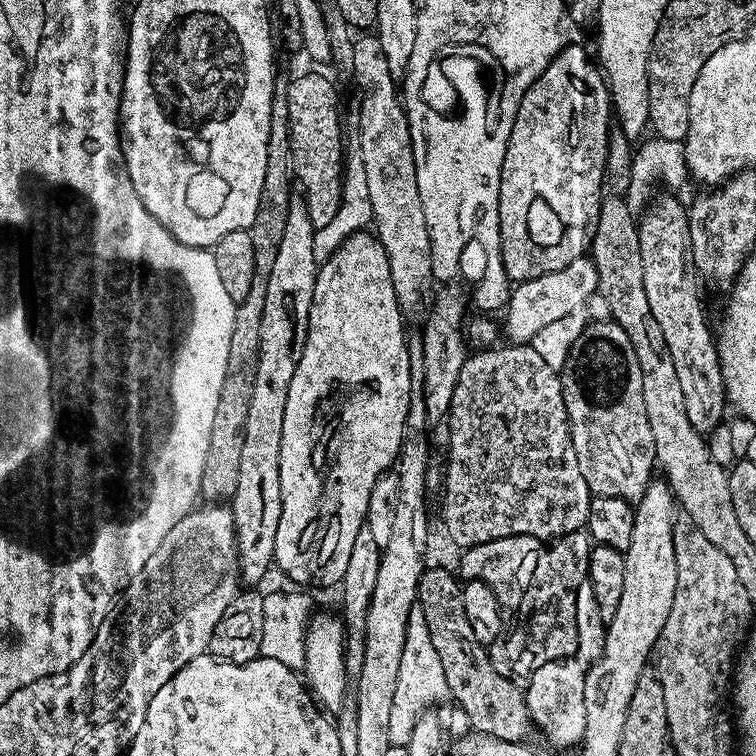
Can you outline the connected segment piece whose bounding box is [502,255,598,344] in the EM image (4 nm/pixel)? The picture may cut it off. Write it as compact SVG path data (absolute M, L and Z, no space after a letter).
M582 255L570 266L554 270L554 274L542 274L542 278L530 278L521 280L511 289L506 307L503 309L504 324L502 320L502 332L508 335L507 339L514 344L527 344L538 334L538 330L550 326L550 322L566 320L577 315L576 312L591 296L595 297L598 292L598 270L594 262L587 256Z

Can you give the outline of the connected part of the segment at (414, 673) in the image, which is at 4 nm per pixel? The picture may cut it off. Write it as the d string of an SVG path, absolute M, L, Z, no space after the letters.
M418 603L410 610L410 622L406 630L406 646L402 649L402 666L398 669L398 686L394 686L394 706L390 709L390 742L408 745L414 732L414 722L424 712L435 709L444 699L449 699L446 677L442 672L441 659L430 642L422 606Z

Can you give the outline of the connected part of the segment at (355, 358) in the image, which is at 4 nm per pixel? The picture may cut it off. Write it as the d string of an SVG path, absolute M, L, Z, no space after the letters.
M364 230L353 233L352 236L343 240L338 250L334 250L334 254L330 254L328 260L317 267L314 298L308 315L306 346L302 346L302 358L298 358L294 378L290 378L290 394L286 394L286 418L282 418L282 450L280 451L282 518L278 520L274 564L296 583L293 585L306 586L302 584L308 584L311 580L321 580L324 584L335 585L344 577L346 566L350 563L350 550L354 547L354 538L358 538L358 530L364 527L366 506L370 506L370 490L374 490L374 482L378 482L380 475L389 471L397 463L400 447L404 441L410 398L413 394L404 323L406 323L406 317L400 311L398 298L394 294L394 282L390 278L390 262L386 258L386 250L382 250L380 241L375 235Z

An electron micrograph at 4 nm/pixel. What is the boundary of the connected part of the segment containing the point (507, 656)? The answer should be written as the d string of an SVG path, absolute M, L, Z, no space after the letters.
M578 531L548 543L533 536L511 536L463 549L459 575L465 581L486 582L504 606L515 602L516 575L525 564L520 597L512 613L507 613L504 631L488 648L489 658L503 678L524 682L546 662L575 657L574 598L578 586L588 575L589 544L589 537Z

